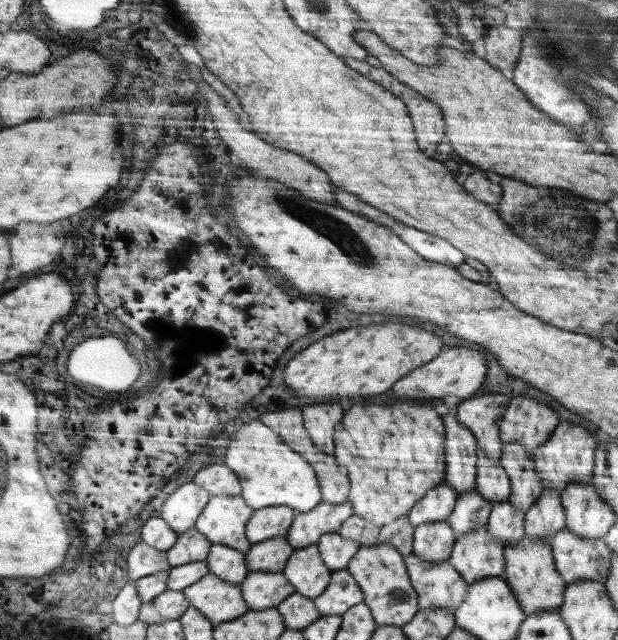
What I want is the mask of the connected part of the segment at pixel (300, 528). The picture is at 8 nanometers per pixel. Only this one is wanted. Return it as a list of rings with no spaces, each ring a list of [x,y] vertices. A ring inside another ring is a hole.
[[[322,501],[317,508],[307,514],[296,514],[288,533],[287,542],[294,549],[305,548],[318,544],[319,538],[327,532],[338,532],[343,520],[354,513],[351,502],[341,502],[341,505],[331,505]]]

